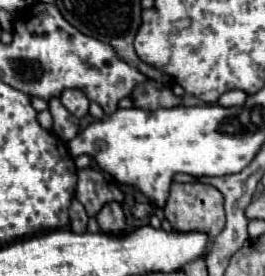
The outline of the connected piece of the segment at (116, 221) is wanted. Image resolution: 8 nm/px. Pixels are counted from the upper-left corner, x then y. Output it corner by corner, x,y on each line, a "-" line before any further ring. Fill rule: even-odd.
109,202
109,204
105,204
95,218
97,218
99,228
101,228
103,232
121,234
121,232
125,230
125,214
123,214
123,208
121,208
119,202

